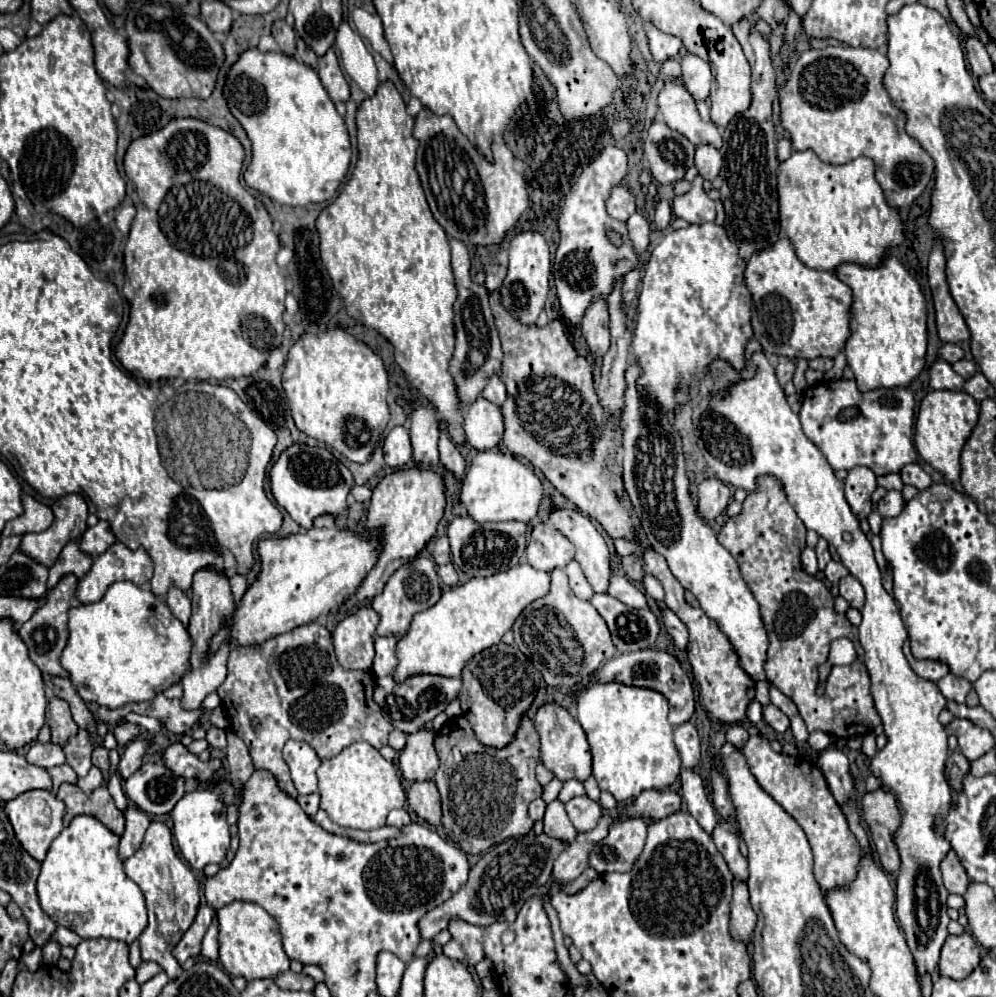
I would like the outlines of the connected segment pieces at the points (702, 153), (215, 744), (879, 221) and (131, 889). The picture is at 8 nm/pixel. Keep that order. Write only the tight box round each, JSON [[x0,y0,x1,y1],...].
[[695,146,723,182],[205,728,227,750],[777,150,905,272],[37,816,147,944]]

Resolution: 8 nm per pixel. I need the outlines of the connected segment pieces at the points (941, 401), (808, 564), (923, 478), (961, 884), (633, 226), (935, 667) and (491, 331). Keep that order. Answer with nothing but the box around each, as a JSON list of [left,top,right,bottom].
[[915,390,979,482],[801,546,817,576],[901,464,933,490],[941,850,969,894],[627,212,651,258],[903,642,949,682],[449,240,503,406]]

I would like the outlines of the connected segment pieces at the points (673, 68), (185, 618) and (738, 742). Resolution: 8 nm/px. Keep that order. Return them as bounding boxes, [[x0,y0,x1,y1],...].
[[663,58,681,80],[165,588,191,626],[725,724,749,748]]

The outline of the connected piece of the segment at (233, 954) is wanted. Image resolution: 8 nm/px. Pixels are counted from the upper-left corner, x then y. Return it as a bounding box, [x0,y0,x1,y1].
[217,902,289,980]

